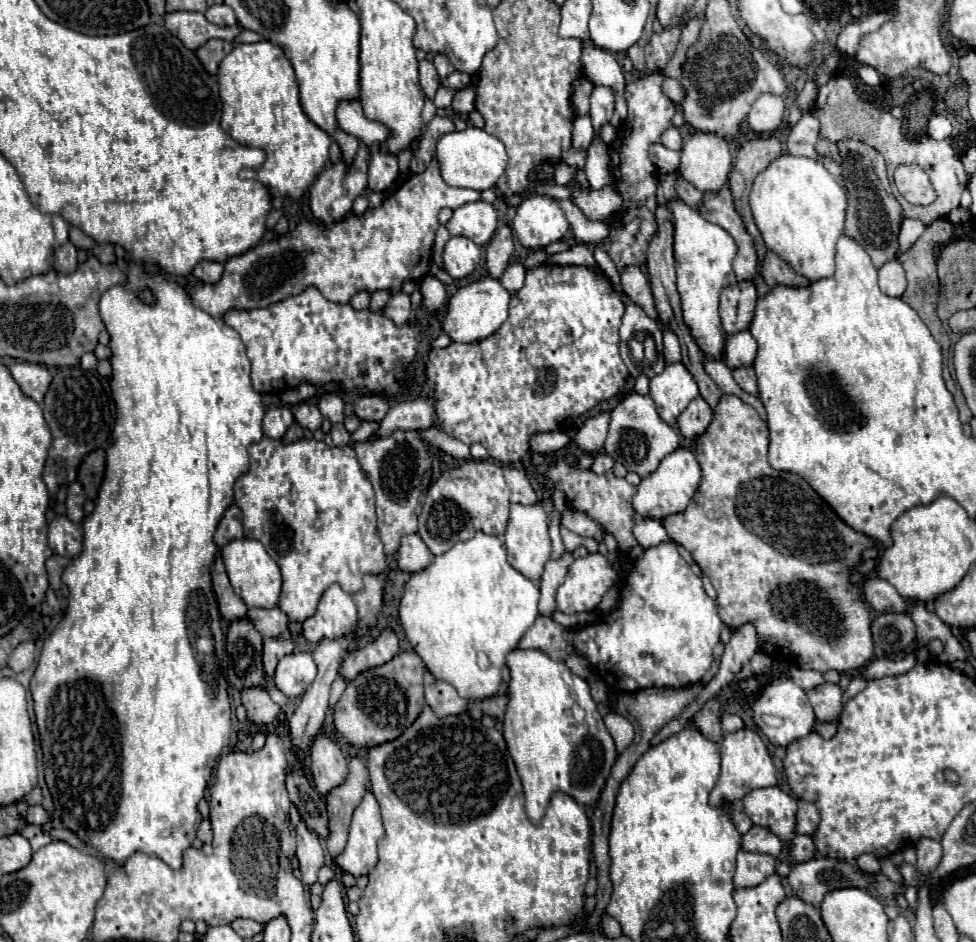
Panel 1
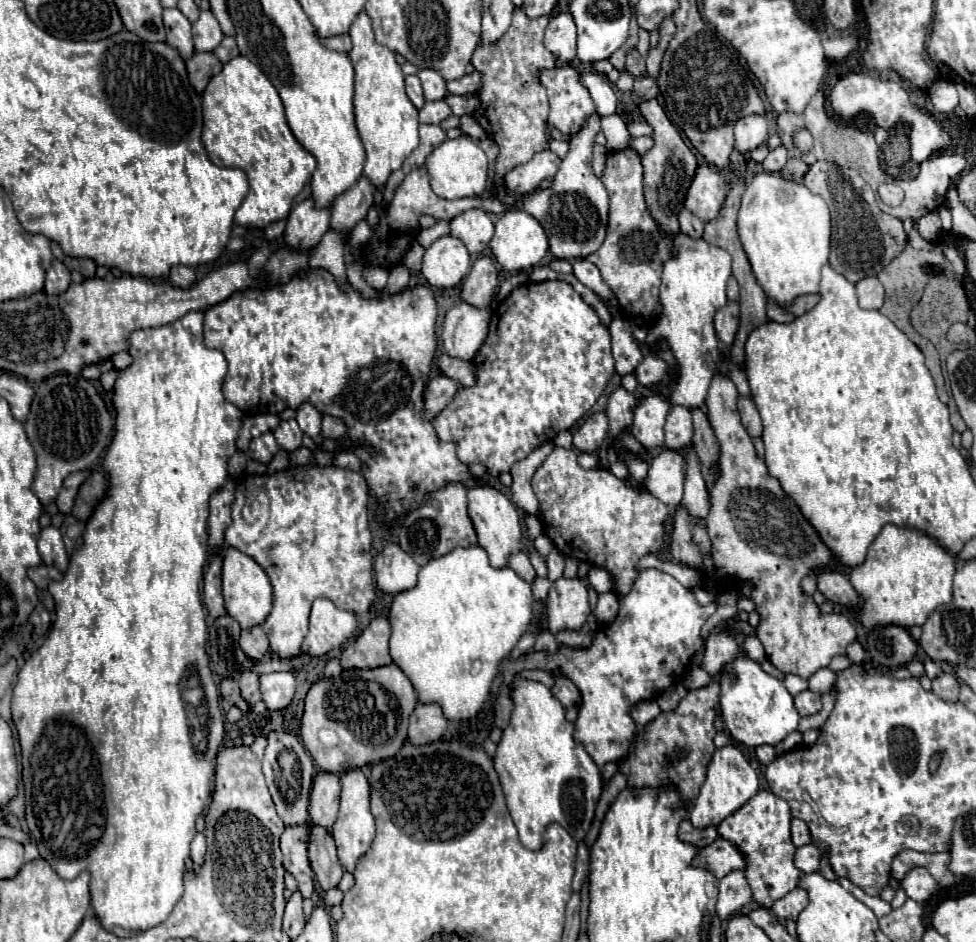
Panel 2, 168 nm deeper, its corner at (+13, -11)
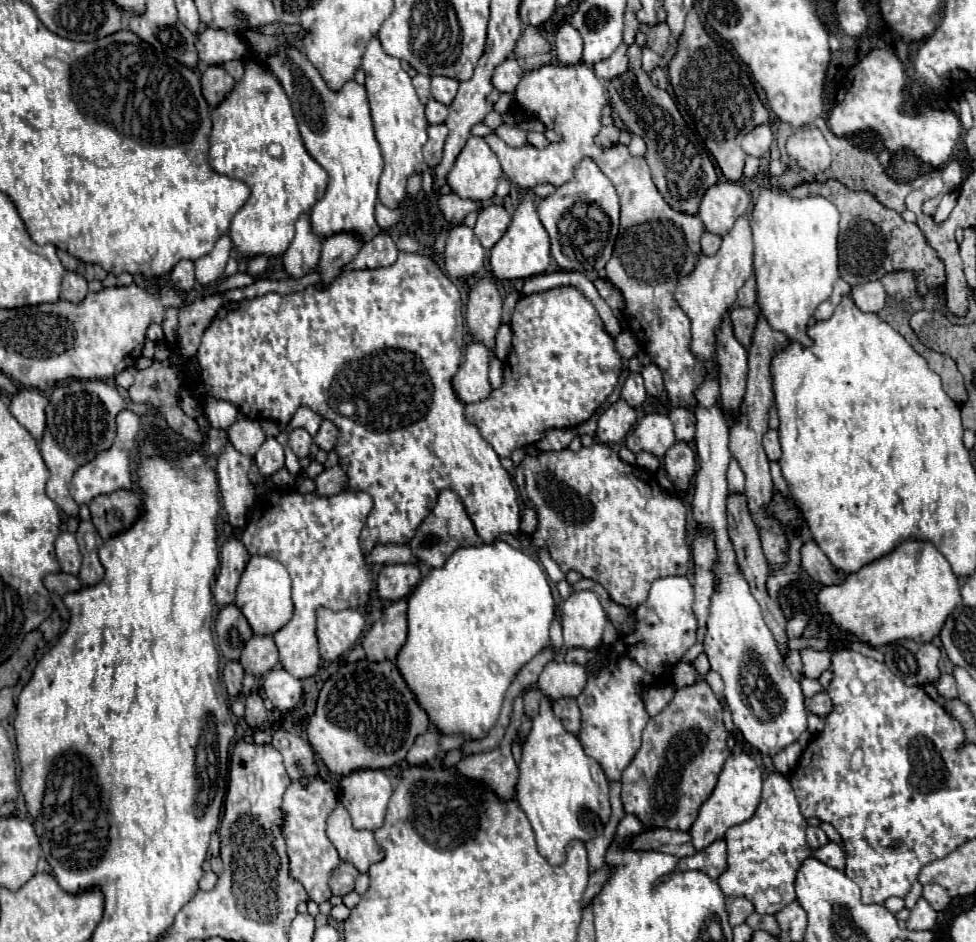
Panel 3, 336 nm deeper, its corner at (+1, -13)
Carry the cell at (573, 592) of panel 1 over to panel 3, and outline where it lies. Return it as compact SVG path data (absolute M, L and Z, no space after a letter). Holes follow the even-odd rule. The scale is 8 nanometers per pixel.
M591 591L573 593L561 607L561 625L567 649L597 649L601 645L605 623L605 611Z

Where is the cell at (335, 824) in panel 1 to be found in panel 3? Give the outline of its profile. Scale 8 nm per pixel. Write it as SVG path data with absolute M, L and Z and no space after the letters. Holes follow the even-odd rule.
M341 863L337 867L337 871L331 877L331 891L333 895L347 895L355 889L355 879L357 879L359 871L351 865L351 863Z

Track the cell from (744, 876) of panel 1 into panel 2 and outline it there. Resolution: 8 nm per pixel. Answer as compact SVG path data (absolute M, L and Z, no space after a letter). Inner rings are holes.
M731 871L719 881L719 901L717 901L717 915L725 921L731 915L739 913L749 901L753 893L747 883L743 871Z

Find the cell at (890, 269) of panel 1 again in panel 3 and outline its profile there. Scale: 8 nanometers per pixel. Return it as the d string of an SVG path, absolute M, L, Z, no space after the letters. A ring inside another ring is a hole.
M867 281L863 285L851 287L851 297L861 311L877 313L885 307L885 289L879 281Z

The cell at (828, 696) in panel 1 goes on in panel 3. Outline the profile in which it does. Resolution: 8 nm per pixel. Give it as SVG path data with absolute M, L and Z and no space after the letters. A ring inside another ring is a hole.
M825 691L813 695L813 697L809 699L809 707L811 707L811 713L815 713L815 715L819 715L819 717L827 717L829 711L833 709L831 699L829 699L829 695L827 695Z

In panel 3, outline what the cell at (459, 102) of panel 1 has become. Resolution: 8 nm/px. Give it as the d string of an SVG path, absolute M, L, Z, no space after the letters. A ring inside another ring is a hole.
M431 99L431 101L425 105L425 115L427 115L427 121L429 121L431 125L443 123L443 121L447 119L447 115L449 115L449 107L437 103L435 99Z

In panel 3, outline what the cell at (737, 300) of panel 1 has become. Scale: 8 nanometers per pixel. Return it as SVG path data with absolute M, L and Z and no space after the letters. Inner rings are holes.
M735 307L731 311L731 323L733 323L733 331L735 331L737 341L743 347L749 347L751 339L753 339L753 329L757 325L757 311L747 309L747 307Z

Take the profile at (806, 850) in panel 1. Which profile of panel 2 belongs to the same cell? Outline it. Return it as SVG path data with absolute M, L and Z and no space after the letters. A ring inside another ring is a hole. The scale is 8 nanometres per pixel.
M813 843L799 847L797 853L795 853L795 867L801 873L817 871L819 869L819 861L821 861L821 855L819 855L819 851L817 851L817 847Z

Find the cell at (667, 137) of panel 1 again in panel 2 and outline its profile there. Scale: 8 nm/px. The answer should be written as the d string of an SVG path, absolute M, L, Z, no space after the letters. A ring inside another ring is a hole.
M633 137L631 139L631 149L639 155L645 155L653 145L655 145L655 141L651 137Z

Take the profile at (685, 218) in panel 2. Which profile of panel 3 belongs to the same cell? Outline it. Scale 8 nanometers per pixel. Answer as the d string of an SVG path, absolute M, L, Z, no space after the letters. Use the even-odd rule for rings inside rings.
M703 233L703 237L701 237L701 249L703 249L703 253L705 255L715 255L717 253L717 249L719 249L719 245L721 245L721 237L719 235L713 235L713 233Z

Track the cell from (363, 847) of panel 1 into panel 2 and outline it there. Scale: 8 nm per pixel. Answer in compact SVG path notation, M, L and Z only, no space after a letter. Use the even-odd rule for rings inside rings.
M351 769L343 773L341 777L341 809L337 815L337 821L333 825L333 837L337 843L337 853L339 853L339 863L343 871L353 873L361 857L369 851L373 839L375 839L375 821L369 811L369 781L361 769Z

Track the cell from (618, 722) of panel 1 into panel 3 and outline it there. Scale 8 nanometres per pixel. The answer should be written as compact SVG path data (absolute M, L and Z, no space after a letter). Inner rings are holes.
M661 577L653 581L649 599L635 609L637 617L637 629L623 639L619 639L613 645L615 655L609 657L609 667L601 669L597 675L589 677L583 693L577 697L577 705L581 709L581 733L579 741L585 749L587 757L593 757L601 769L605 771L605 777L609 781L619 781L623 769L629 765L629 761L635 757L637 749L641 747L641 731L645 729L649 721L649 713L643 707L643 701L639 697L639 681L657 681L657 679L669 679L671 669L679 663L679 659L685 655L685 651L695 645L695 631L697 631L697 619L693 615L693 585L687 577Z

